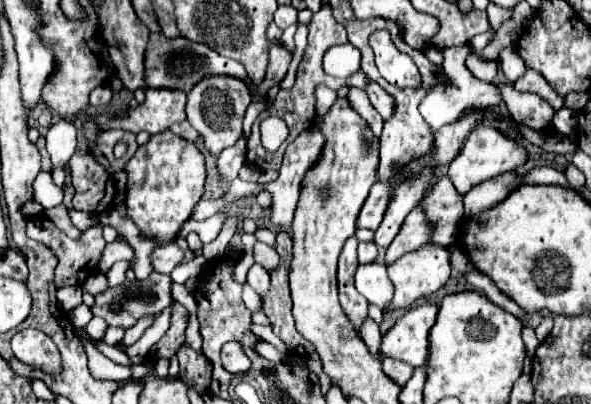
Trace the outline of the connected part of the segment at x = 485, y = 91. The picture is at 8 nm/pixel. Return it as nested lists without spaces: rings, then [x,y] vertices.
[[[452,47],[452,49],[442,51],[442,55],[444,55],[442,67],[444,67],[444,73],[446,73],[446,83],[440,85],[440,87],[434,87],[432,91],[428,91],[428,95],[420,103],[420,113],[434,131],[438,131],[444,123],[454,123],[470,107],[488,109],[488,107],[494,107],[502,101],[500,89],[494,83],[484,83],[484,81],[476,79],[464,67],[464,53],[470,53],[470,47]]]

